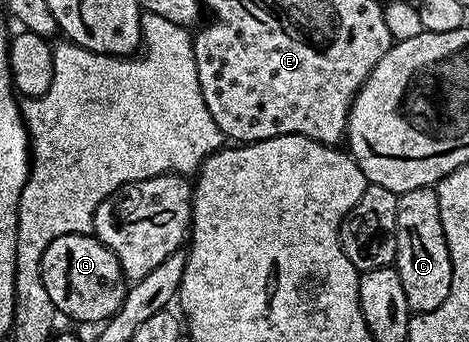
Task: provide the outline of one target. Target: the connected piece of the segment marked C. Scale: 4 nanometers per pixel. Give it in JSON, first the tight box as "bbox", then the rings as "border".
{"bbox":[396,185,452,314],"border":[[[425,185],[416,191],[398,194],[398,259],[396,268],[400,275],[400,283],[404,283],[404,295],[408,295],[408,307],[411,314],[436,311],[448,299],[448,291],[452,287],[452,259],[448,251],[448,243],[444,235],[444,227],[440,223],[440,203],[437,188]]]}

